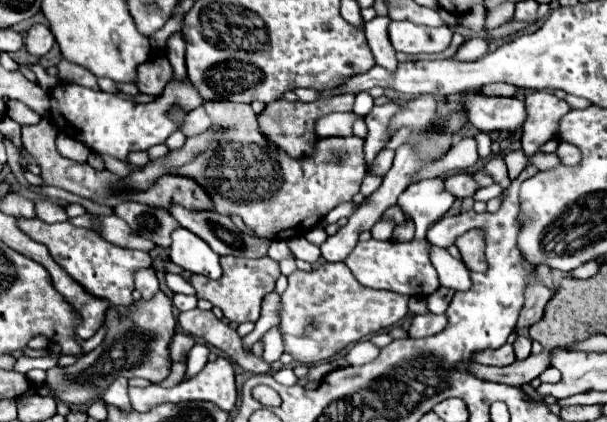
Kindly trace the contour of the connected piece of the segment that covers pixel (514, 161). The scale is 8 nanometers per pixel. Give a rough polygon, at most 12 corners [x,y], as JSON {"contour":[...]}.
{"contour":[[508,152],[504,156],[508,174],[514,180],[530,162],[522,152]]}

